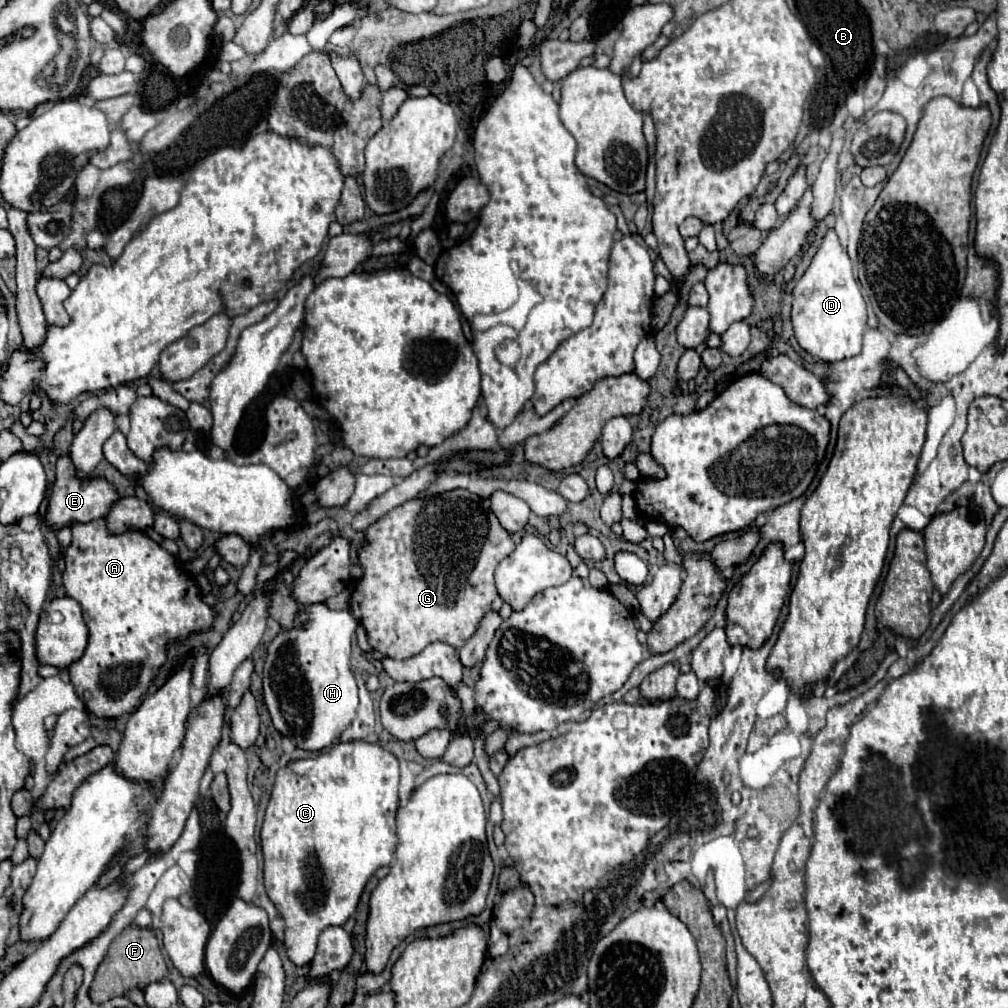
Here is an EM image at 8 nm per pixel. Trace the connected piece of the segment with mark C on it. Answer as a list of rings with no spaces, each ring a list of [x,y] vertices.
[[[365,740],[339,742],[317,756],[291,760],[285,768],[279,768],[261,828],[261,850],[265,858],[265,888],[285,920],[285,950],[293,964],[305,966],[313,960],[321,930],[327,926],[343,926],[355,912],[367,880],[379,866],[393,862],[397,846],[397,788],[397,758],[379,744]]]

